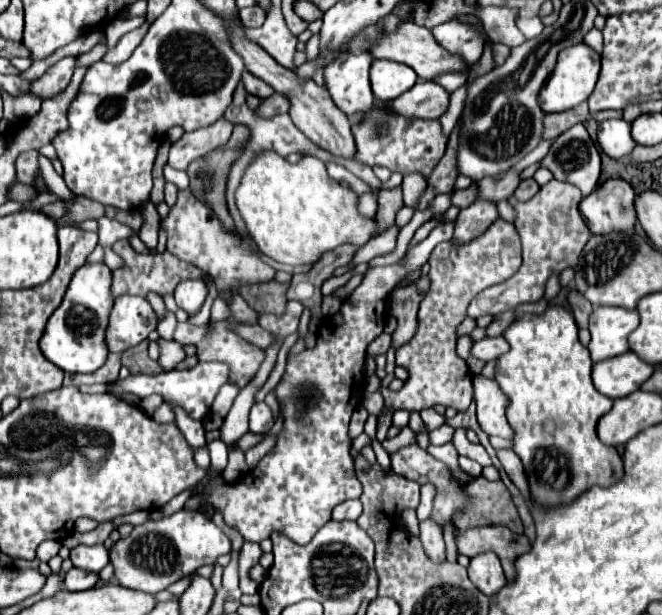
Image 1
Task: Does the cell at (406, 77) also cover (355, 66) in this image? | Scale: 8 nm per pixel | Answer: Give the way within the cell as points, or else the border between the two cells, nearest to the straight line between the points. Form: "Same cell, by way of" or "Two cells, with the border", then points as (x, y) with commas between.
Two cells, with the border (373, 58), (371, 69), (369, 72), (369, 78), (376, 101)

